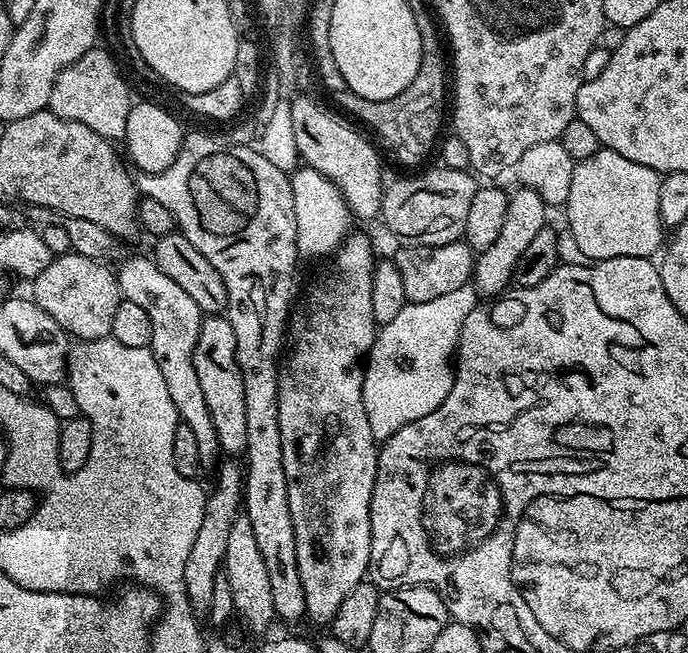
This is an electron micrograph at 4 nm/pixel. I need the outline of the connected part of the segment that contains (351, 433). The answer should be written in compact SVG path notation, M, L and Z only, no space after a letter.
M350 234L343 240L339 248L331 257L332 273L325 280L320 280L308 292L304 300L304 313L293 319L290 324L290 340L292 336L292 349L287 352L279 369L280 385L278 386L278 430L282 430L282 470L286 474L286 486L288 487L288 501L290 502L290 518L294 526L294 542L296 543L296 561L298 562L298 578L302 582L302 590L306 593L309 605L316 608L328 608L329 615L335 615L342 602L346 600L346 594L354 590L369 575L368 563L370 562L370 542L372 531L370 530L370 502L374 494L374 482L376 481L376 467L378 466L378 441L370 430L370 421L366 418L366 406L362 398L364 389L364 365L368 351L376 341L378 331L373 315L373 303L371 301L372 272L378 261L377 254L372 253L372 244L364 236Z

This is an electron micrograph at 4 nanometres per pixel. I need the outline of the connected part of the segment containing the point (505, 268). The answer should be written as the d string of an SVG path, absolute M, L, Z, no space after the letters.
M520 186L517 189L516 193L513 191L508 197L506 219L502 222L502 234L498 234L498 238L493 244L484 252L479 253L474 260L474 287L477 293L484 298L495 298L501 295L513 283L512 271L514 266L518 266L518 258L522 258L522 253L527 250L531 240L538 235L538 230L542 230L549 223L548 212L550 212L550 205L532 188Z

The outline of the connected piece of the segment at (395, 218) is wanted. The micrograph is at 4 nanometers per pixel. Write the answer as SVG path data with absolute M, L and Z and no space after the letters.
M437 166L437 168L432 168L429 172L422 172L423 170L417 171L417 176L404 176L401 180L387 181L386 187L384 189L384 197L381 202L380 216L384 224L393 232L396 236L401 236L401 241L407 242L409 245L415 246L421 244L422 246L442 246L443 244L449 244L455 240L461 239L464 234L464 227L466 226L466 214L470 214L470 202L474 202L474 194L478 187L478 180L471 171L464 171L462 169L450 169L443 166Z

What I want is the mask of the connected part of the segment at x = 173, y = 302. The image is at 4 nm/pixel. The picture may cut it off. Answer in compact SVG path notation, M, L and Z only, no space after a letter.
M136 256L126 259L116 270L121 297L137 303L147 315L151 326L151 342L149 348L154 360L165 379L166 390L174 404L177 417L181 423L190 426L194 438L198 441L198 456L201 469L213 469L218 462L220 451L217 442L217 430L206 409L206 398L203 397L202 386L199 385L197 371L193 366L194 347L197 346L198 334L204 313L190 294L178 284L171 281L151 258Z

